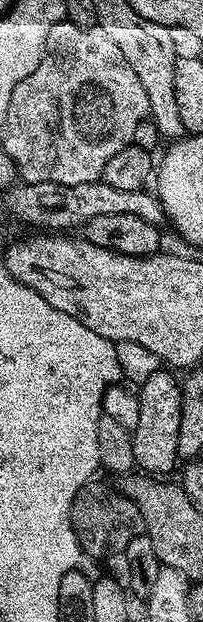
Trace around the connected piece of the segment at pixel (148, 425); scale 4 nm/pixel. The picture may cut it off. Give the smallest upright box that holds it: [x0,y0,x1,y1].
[132,367,182,475]

